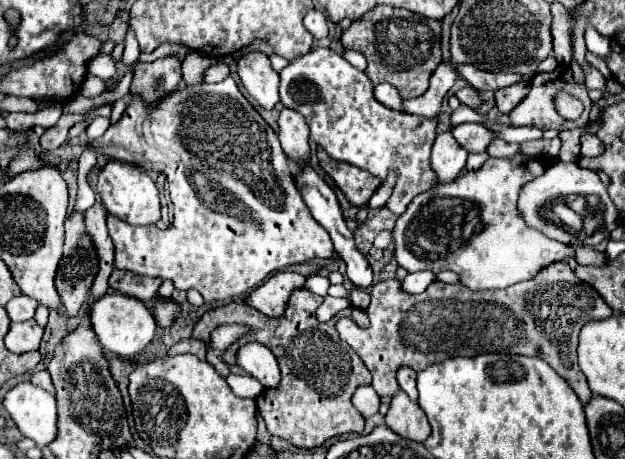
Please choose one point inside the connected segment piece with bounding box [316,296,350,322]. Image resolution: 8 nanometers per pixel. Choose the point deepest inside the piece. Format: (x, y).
(330, 307)

